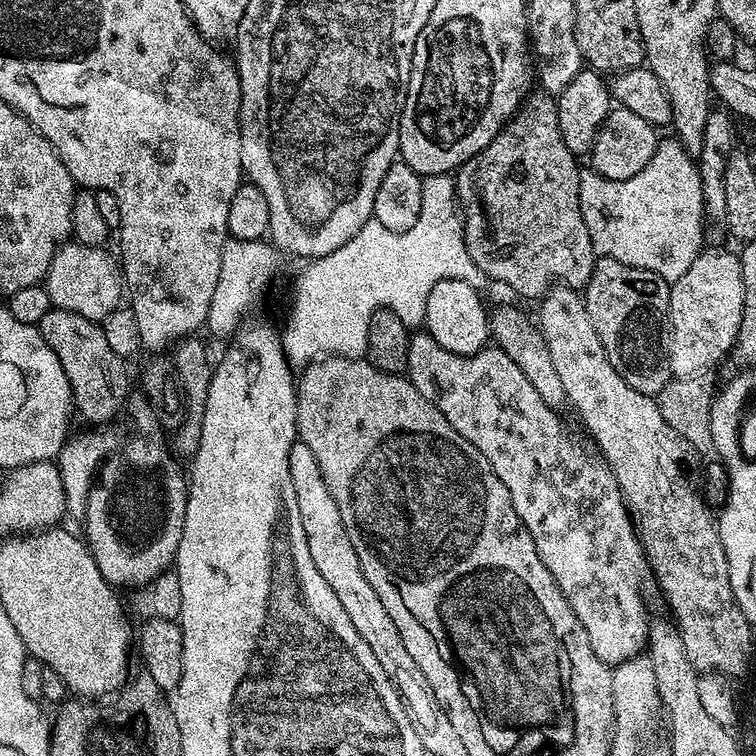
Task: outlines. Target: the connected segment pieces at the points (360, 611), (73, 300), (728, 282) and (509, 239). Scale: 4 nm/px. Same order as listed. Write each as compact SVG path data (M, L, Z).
M297 442L292 445L288 461L290 462L290 478L294 482L294 498L298 498L298 514L302 518L302 530L306 530L310 558L314 558L314 566L318 566L318 574L322 574L322 578L326 578L327 584L330 585L330 590L338 594L338 602L342 602L342 610L350 614L350 622L354 622L354 630L358 630L366 646L374 650L374 658L378 658L378 663L382 666L382 670L386 670L393 686L397 688L399 684L402 686L406 684L406 692L408 692L406 696L410 700L418 700L420 704L440 704L438 698L434 698L434 686L430 686L430 682L426 682L426 674L422 674L422 666L418 666L418 662L410 658L410 653L402 642L402 634L398 626L394 626L394 618L390 618L386 606L382 606L382 598L374 594L374 586L370 586L370 582L366 580L366 574L362 572L358 554L354 550L354 542L350 542L350 534L346 534L346 526L342 522L342 510L338 510L338 502L334 502L334 494L330 494L326 486L326 478L322 478L322 470L318 466L318 458L314 458L314 450L310 450L310 446Z
M75 242L60 245L46 277L46 287L55 307L82 314L82 318L97 322L104 321L115 308L121 307L120 295L126 292L122 272L117 261L112 261L106 253L104 248L91 248Z
M701 251L696 260L670 287L670 306L668 307L668 328L670 339L667 341L668 357L673 377L695 376L707 373L724 355L733 351L736 336L742 326L744 313L744 283L739 255L728 252Z
M536 90L482 151L456 169L456 199L464 222L466 250L489 281L497 280L510 291L533 302L543 298L557 282L577 290L582 290L590 282L598 253L582 218L582 172L576 169L576 164L577 157L573 156L566 142L562 142L558 130L555 99L543 90Z

